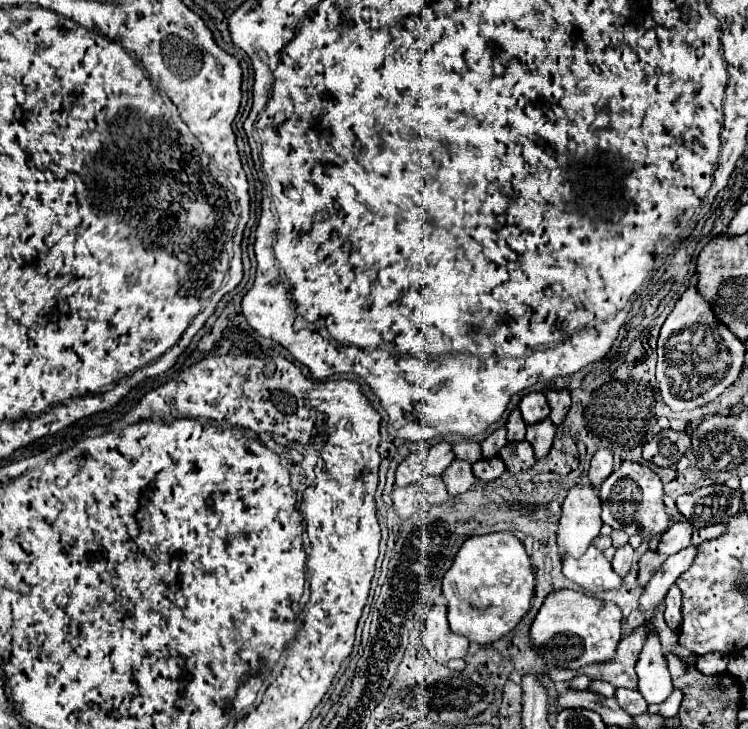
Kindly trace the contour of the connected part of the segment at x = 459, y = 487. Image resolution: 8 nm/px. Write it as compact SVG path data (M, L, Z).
M453 461L453 465L447 467L447 471L441 475L441 479L445 481L447 493L451 497L465 493L475 483L475 475L471 471L471 465L467 465L463 461Z

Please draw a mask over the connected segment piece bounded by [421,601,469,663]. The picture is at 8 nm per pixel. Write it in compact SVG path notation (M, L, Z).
M437 601L423 619L421 635L425 649L437 663L447 663L449 659L463 657L469 647L469 641L465 637L459 637L449 629L447 605L443 601Z

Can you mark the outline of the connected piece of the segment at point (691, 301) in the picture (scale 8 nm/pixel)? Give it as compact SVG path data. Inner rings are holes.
M691 285L681 299L677 301L675 309L667 317L667 321L661 327L661 341L667 341L671 335L677 335L679 331L687 327L719 327L719 321L715 321L715 315L711 313L711 307L701 299L699 291Z

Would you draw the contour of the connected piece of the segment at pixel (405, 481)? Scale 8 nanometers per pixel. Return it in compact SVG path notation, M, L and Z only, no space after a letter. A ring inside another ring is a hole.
M415 451L411 453L395 471L395 485L397 487L407 487L411 483L417 483L423 477L423 457Z

